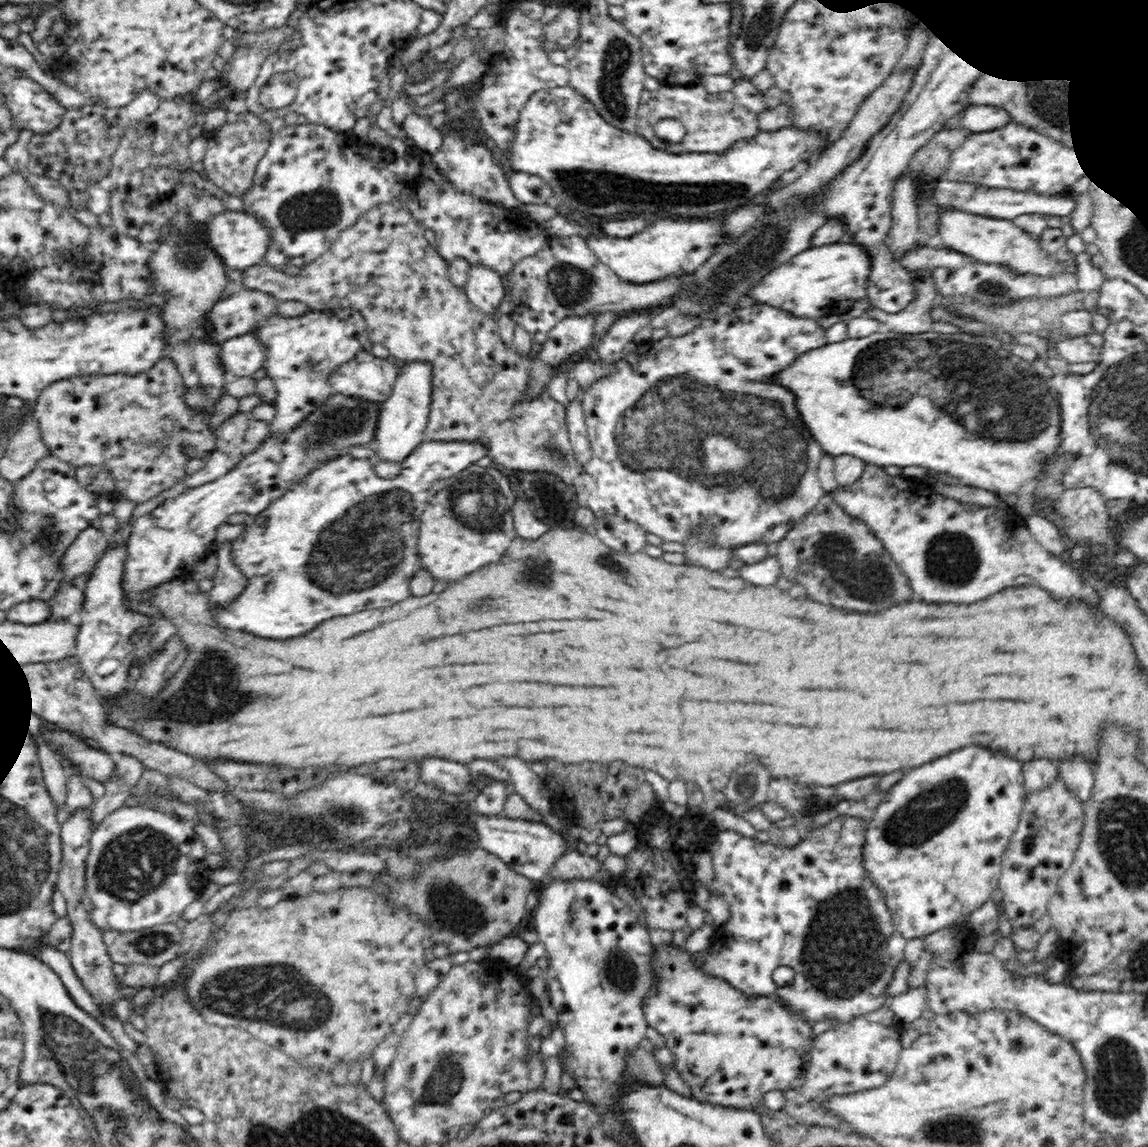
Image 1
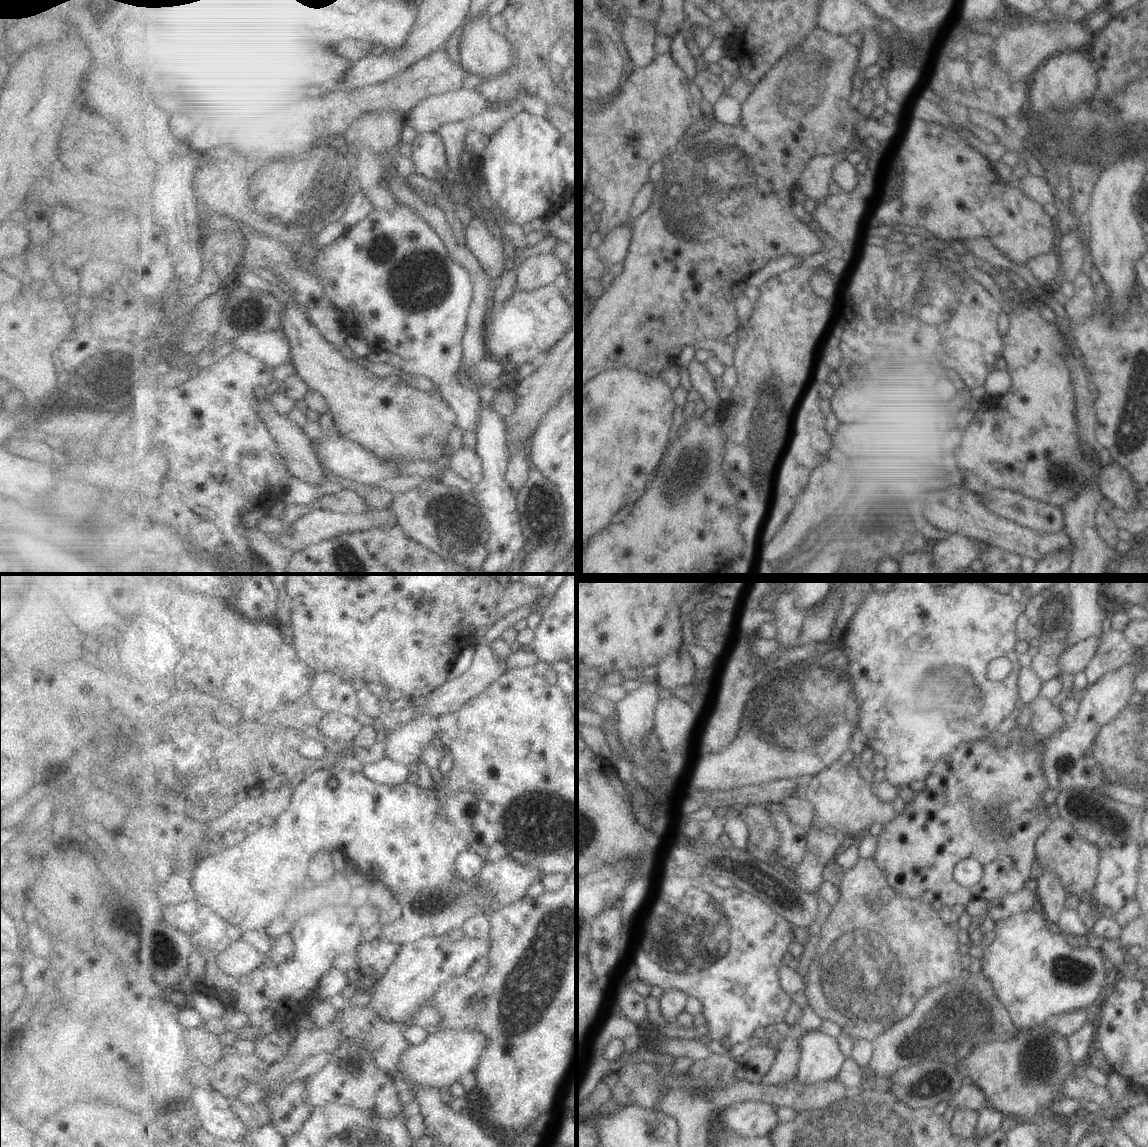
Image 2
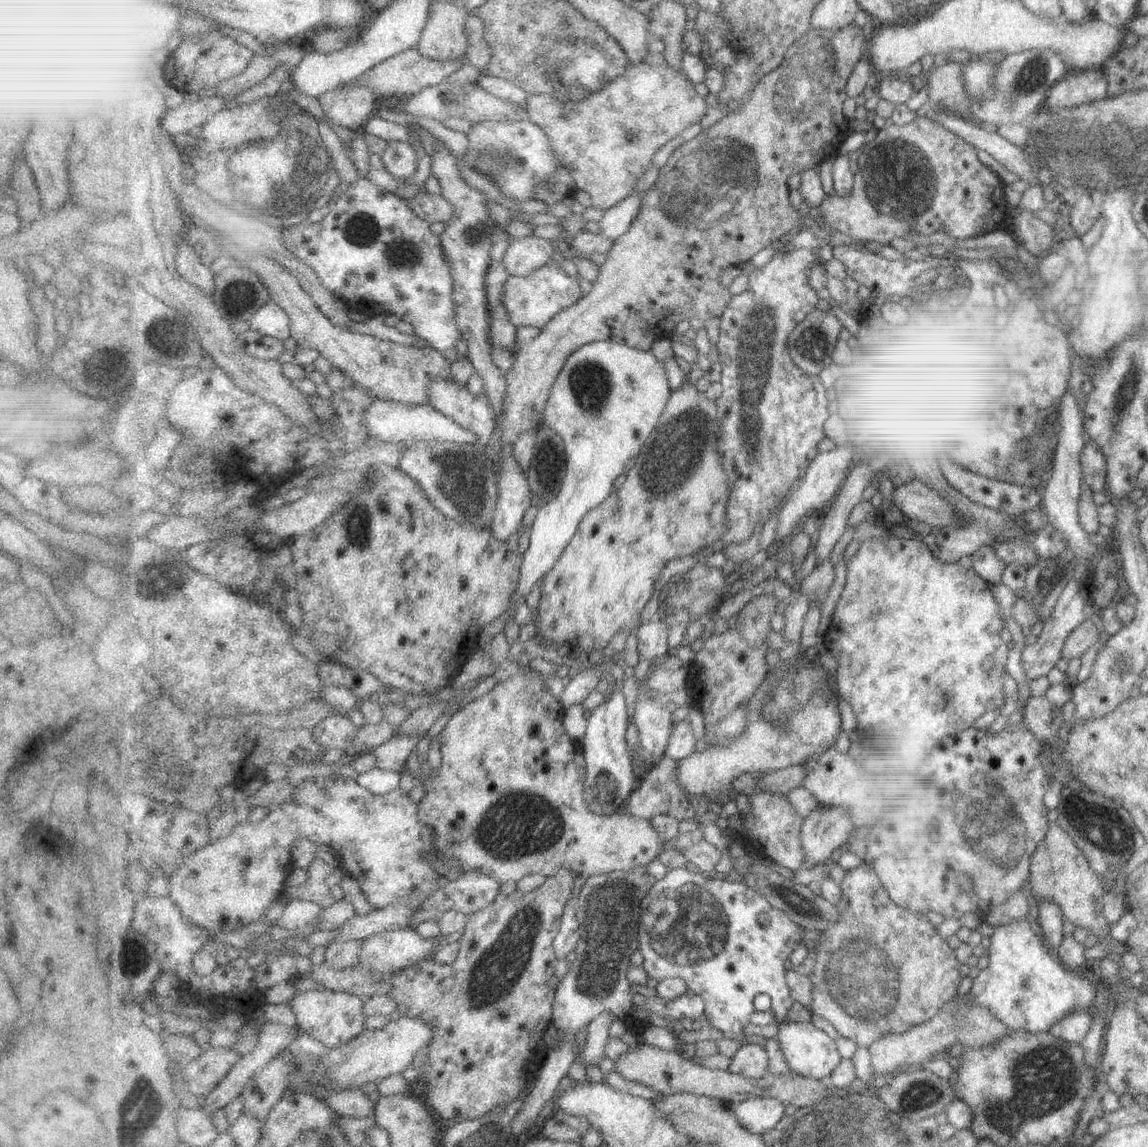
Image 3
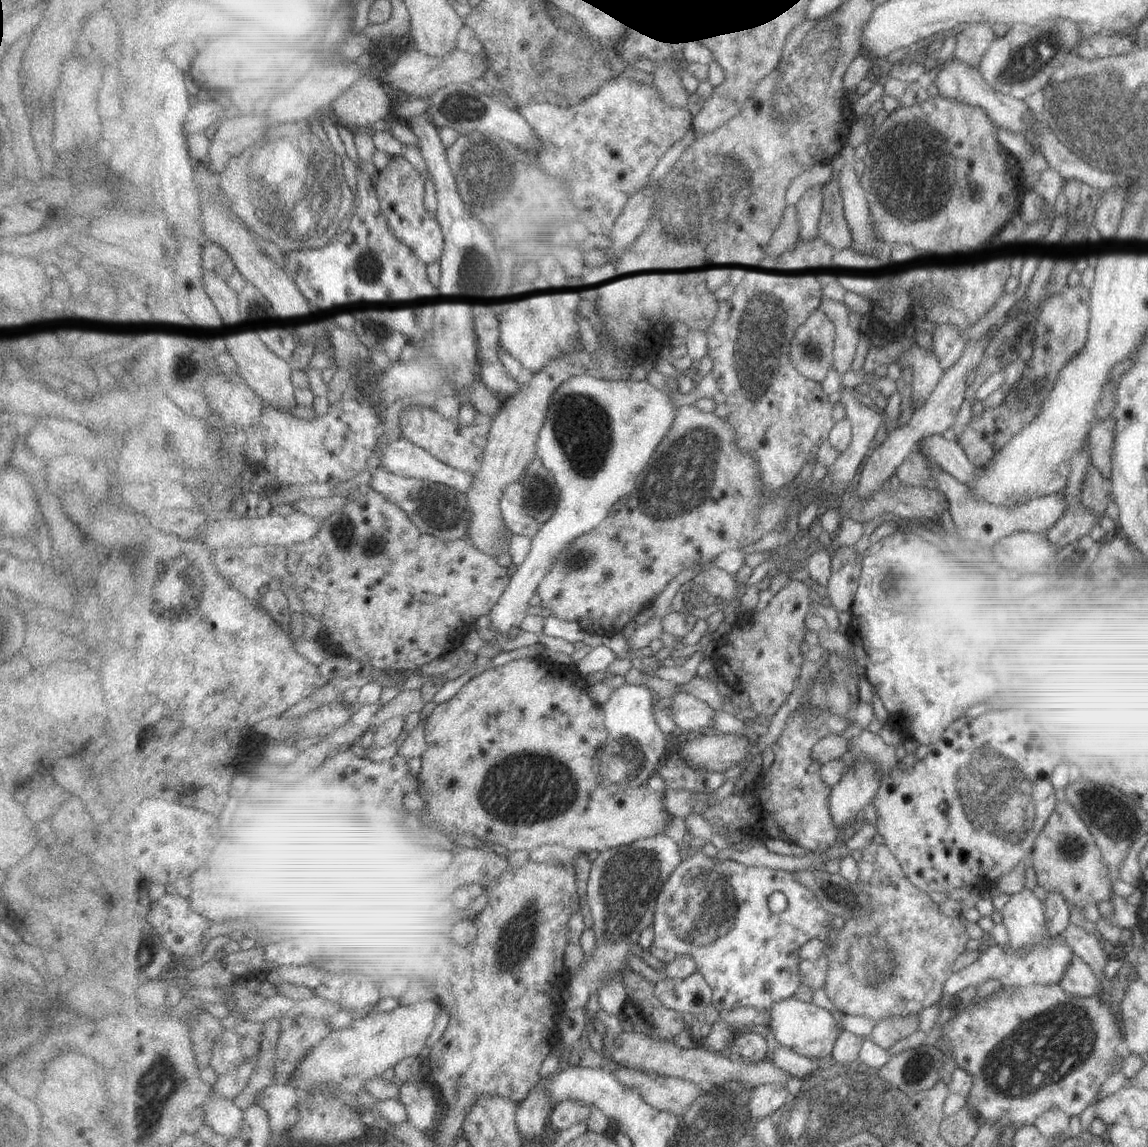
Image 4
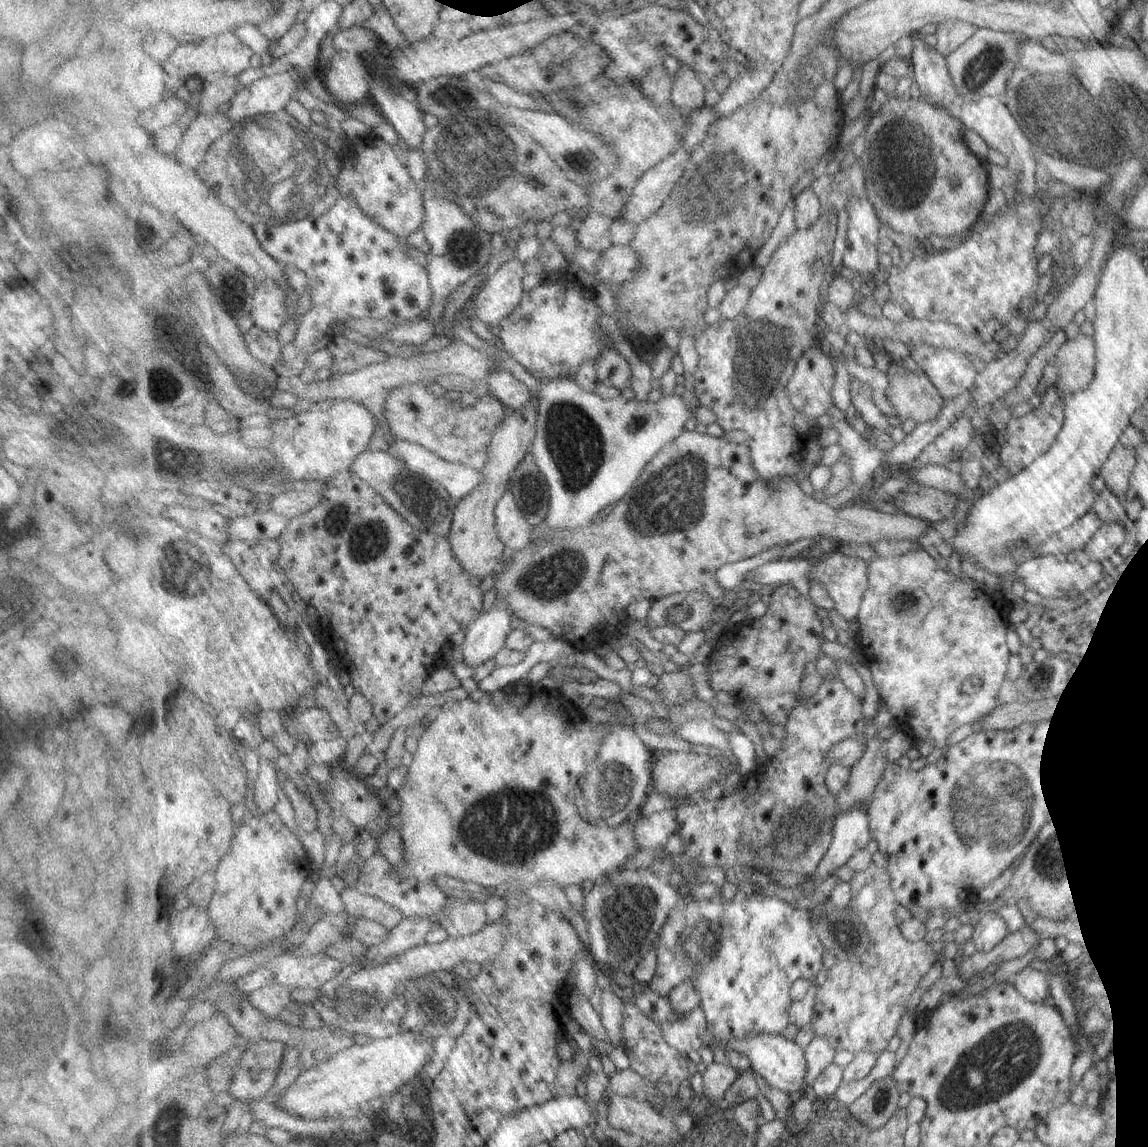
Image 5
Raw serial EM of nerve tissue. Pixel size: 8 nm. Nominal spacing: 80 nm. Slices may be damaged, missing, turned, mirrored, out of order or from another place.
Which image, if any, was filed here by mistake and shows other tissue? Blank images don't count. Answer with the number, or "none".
1

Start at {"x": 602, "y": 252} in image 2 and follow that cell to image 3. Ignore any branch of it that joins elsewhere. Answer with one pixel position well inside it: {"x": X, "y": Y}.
{"x": 619, "y": 221}

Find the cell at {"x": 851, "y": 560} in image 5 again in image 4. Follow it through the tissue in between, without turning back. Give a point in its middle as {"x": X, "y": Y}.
{"x": 847, "y": 571}

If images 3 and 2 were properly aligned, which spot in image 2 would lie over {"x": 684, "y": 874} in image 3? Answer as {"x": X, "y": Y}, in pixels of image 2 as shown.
{"x": 681, "y": 876}

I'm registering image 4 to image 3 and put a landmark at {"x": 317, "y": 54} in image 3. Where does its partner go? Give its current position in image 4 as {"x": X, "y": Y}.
{"x": 327, "y": 59}

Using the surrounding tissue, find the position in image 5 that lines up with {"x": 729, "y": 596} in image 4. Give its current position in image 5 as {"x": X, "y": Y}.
{"x": 719, "y": 611}

